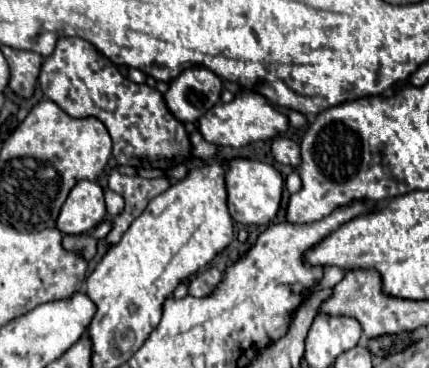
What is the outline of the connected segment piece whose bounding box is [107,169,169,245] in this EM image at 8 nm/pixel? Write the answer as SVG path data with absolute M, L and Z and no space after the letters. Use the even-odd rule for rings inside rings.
M113 169L108 176L108 187L119 193L125 201L123 211L113 219L113 231L107 235L107 243L115 245L129 229L129 225L145 211L147 203L169 187L169 181L167 177L159 177L153 181L143 177L127 177Z

